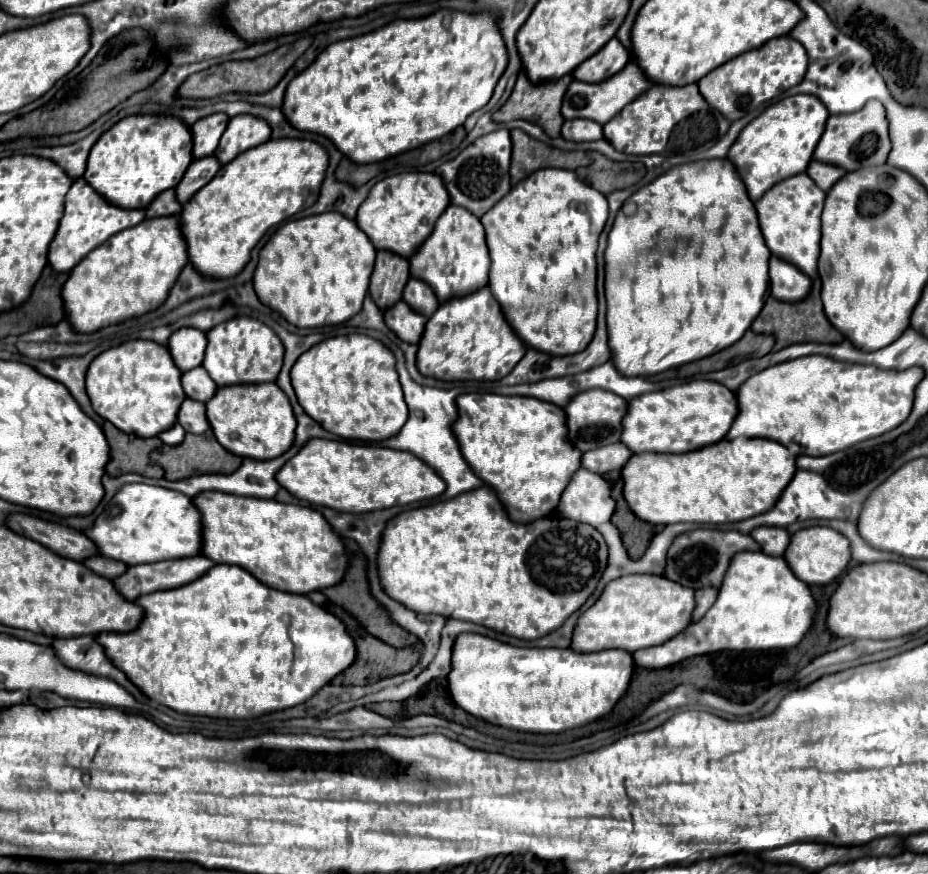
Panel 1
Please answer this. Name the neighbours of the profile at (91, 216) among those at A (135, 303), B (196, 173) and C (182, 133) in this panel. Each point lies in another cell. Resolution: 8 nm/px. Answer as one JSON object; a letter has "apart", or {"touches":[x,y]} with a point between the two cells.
{"A":{"touches":[107,240]},"B":"apart","C":{"touches":[109,200]}}

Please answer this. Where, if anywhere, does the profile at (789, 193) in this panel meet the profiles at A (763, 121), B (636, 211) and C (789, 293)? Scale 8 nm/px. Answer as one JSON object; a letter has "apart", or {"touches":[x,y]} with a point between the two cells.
{"A":{"touches":[778,182]},"B":{"touches":[760,229]},"C":{"touches":[794,266]}}

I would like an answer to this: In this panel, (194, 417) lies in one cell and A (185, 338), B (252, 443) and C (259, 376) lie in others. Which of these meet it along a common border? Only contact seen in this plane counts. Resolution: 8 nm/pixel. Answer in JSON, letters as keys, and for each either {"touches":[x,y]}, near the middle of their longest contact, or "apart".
{"A":"apart","B":{"touches":[206,416]},"C":"apart"}

